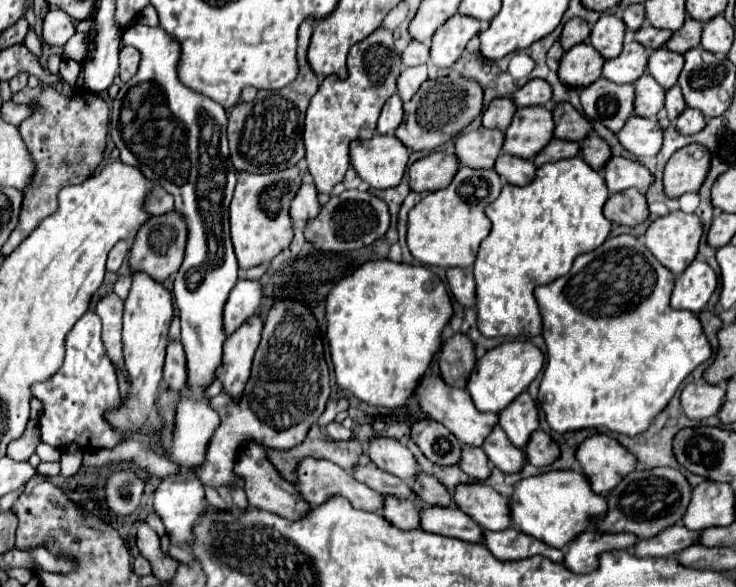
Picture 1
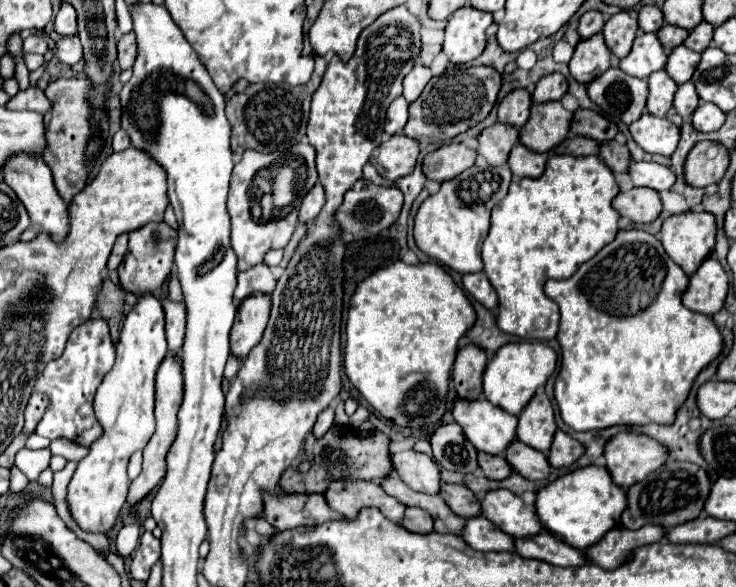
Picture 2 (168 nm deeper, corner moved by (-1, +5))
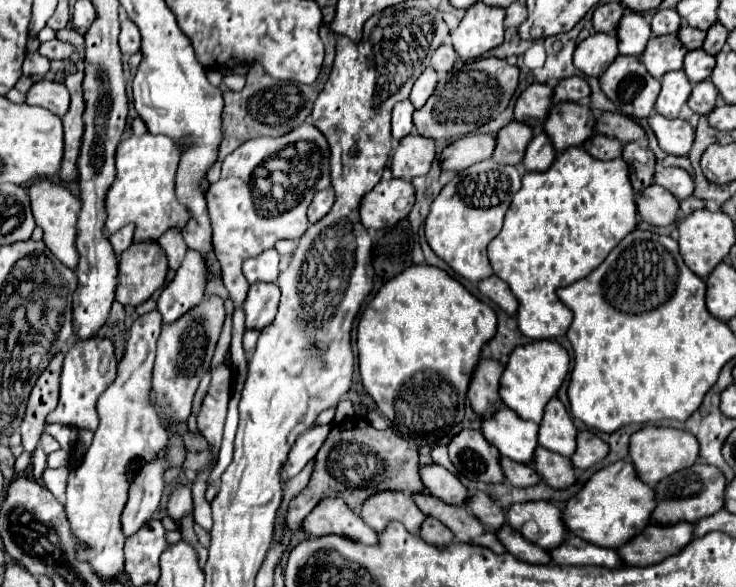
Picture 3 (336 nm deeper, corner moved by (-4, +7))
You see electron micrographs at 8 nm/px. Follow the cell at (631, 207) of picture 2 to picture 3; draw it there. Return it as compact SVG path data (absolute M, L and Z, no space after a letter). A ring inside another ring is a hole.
M651 184L637 194L637 214L651 226L669 226L679 212L679 200L663 186Z

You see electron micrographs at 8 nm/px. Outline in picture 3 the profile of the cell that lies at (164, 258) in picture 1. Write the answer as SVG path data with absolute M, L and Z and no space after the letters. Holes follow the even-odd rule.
M133 242L129 250L119 256L115 300L123 306L137 306L145 302L165 284L167 270L167 254L157 242Z

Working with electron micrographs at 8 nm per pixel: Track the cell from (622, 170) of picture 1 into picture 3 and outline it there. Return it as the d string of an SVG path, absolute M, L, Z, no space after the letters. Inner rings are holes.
M659 166L655 170L655 176L653 176L653 182L667 188L677 200L683 200L683 198L689 198L693 194L693 180L691 180L691 174L685 172L683 168L677 168L677 166Z

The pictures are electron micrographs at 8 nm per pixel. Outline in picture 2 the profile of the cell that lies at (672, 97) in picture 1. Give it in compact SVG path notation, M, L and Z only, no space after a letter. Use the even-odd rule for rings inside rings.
M692 82L682 84L674 98L676 112L684 118L690 118L694 114L694 110L698 108L698 104L700 104L700 100L698 100L698 92L694 92L694 84Z

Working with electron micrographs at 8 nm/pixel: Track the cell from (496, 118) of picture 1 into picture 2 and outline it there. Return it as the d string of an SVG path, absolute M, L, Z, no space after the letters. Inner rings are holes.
M524 88L512 90L498 106L498 122L522 128L522 124L526 124L526 120L530 118L530 108L532 94Z

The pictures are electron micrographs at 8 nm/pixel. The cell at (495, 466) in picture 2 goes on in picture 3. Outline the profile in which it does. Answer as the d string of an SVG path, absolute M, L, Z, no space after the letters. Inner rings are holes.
M501 456L499 460L501 460L501 468L503 468L503 474L505 474L505 480L511 486L525 488L525 486L533 486L533 484L537 484L541 480L539 474L533 472L533 468L529 464L521 464L521 462L509 460L505 456Z

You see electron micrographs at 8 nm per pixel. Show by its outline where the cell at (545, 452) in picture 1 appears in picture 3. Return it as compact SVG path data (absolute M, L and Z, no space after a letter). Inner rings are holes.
M579 432L577 434L577 450L573 452L573 456L569 460L575 468L585 470L591 464L603 460L607 456L607 452L609 452L607 444L601 438L597 438L593 432Z

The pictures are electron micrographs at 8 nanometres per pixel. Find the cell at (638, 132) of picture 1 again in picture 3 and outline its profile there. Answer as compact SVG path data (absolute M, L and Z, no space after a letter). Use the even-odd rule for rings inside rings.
M661 114L647 118L649 128L657 136L657 142L663 152L673 156L685 156L689 152L689 146L693 144L695 130L685 120L669 120Z

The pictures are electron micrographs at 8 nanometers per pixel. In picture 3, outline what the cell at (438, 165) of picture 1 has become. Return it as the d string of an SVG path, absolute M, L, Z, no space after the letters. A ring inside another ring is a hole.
M475 134L463 136L457 142L449 144L441 154L441 170L447 172L461 172L481 160L491 158L493 154L493 136L491 134Z

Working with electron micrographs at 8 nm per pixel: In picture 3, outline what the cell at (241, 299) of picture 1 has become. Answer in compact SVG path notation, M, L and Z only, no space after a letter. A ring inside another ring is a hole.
M275 248L261 252L261 256L257 258L249 258L243 264L243 276L247 278L249 284L255 282L277 282L279 276L279 254Z

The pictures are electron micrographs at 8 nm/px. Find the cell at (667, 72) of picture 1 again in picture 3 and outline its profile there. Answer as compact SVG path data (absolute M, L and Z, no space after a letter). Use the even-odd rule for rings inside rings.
M701 48L689 50L683 60L683 70L685 70L689 82L697 84L697 82L705 80L713 70L713 62L715 62L715 58L711 54L705 54L705 50L701 50Z

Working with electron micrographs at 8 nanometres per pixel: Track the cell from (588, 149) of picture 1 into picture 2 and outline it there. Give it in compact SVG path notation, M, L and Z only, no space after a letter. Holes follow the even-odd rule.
M618 140L600 144L600 156L606 162L606 166L616 174L626 174L626 168L632 162L630 150L626 148L626 144L622 144Z

